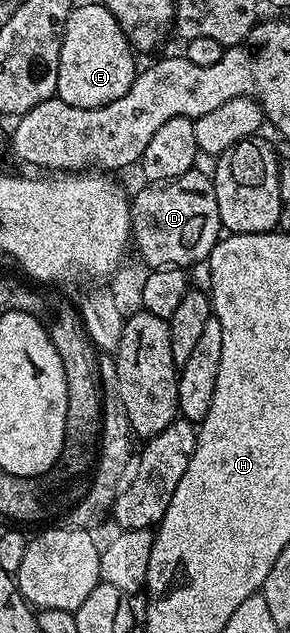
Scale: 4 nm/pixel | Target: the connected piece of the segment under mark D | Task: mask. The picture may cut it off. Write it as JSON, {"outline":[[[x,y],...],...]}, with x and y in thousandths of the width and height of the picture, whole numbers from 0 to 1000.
{"outline":[[[669,264],[648,267],[631,276],[617,276],[600,286],[572,286],[566,289],[514,289],[469,306],[466,303],[452,311],[452,322],[445,332],[452,333],[452,387],[466,395],[472,392],[469,403],[500,419],[514,422],[655,422],[652,419],[679,419],[690,415],[717,414],[728,397],[748,387],[748,382],[762,379],[769,373],[769,363],[762,359],[762,348],[755,346],[755,321],[741,321],[741,295],[734,294],[731,278],[717,272],[690,273],[690,265]]]}

